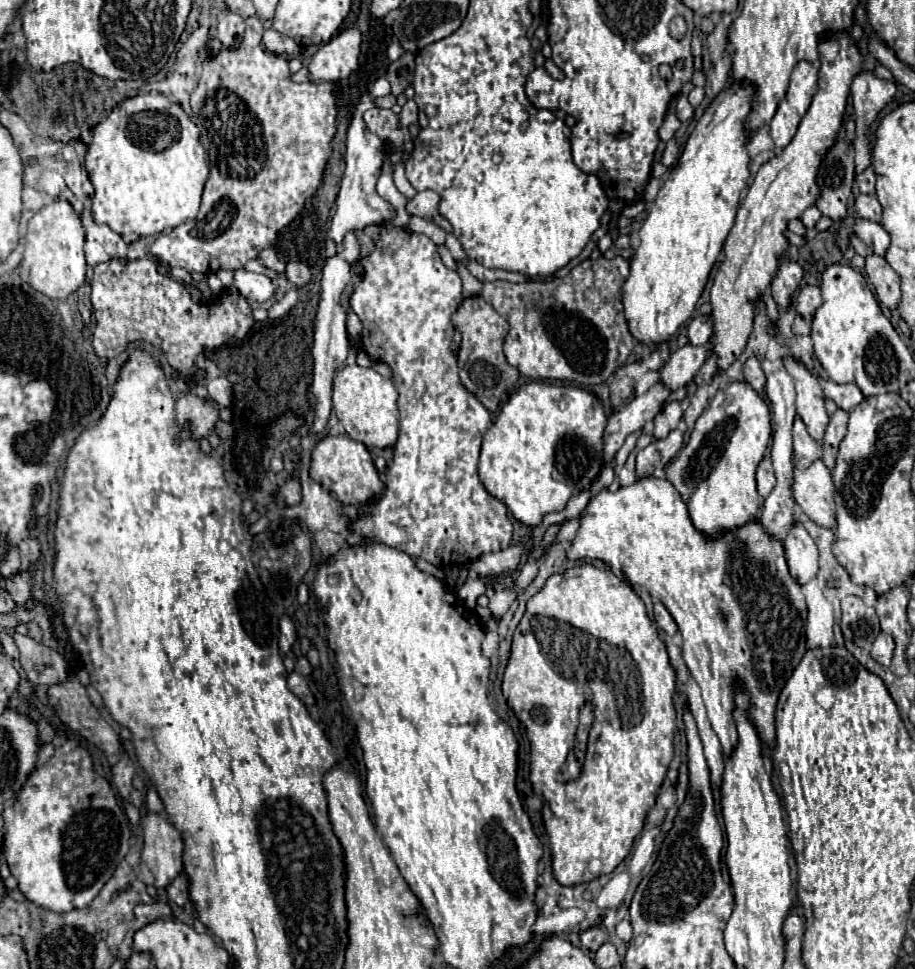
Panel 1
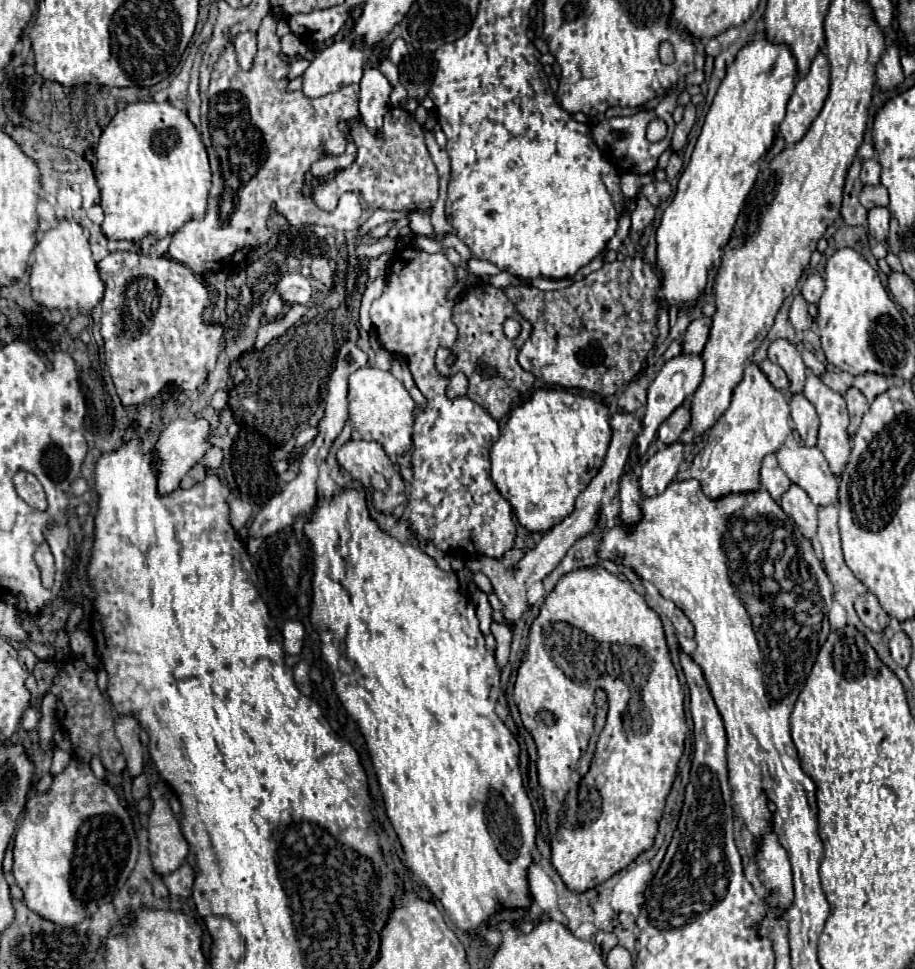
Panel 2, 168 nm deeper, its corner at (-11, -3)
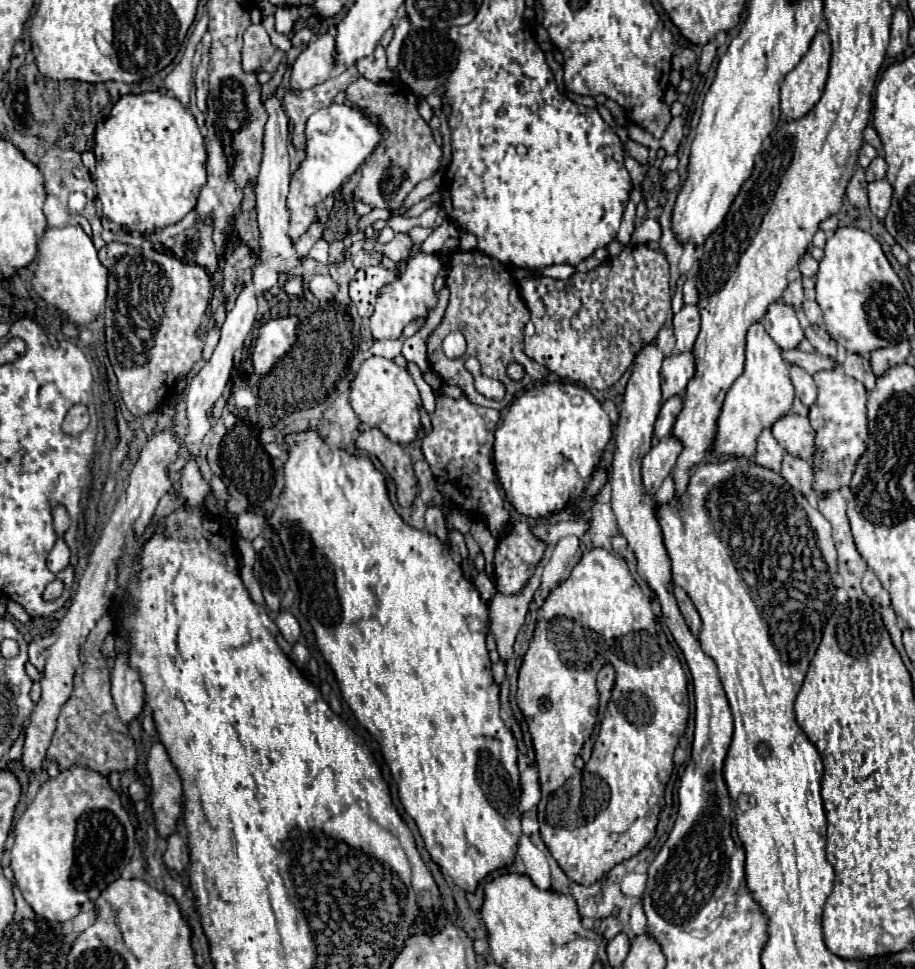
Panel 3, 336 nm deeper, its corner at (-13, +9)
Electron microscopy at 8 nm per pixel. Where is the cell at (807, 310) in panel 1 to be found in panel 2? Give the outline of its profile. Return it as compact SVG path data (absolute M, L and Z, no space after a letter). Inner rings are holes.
M816 273L808 275L808 279L802 285L802 297L808 303L818 303L818 299L820 299L822 293L824 293L824 281L822 281L822 277L816 275Z

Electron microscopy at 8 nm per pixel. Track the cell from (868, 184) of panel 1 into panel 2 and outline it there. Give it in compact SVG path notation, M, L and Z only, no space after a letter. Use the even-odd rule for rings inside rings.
M868 159L862 163L860 179L864 185L878 185L880 183L880 163L874 159Z

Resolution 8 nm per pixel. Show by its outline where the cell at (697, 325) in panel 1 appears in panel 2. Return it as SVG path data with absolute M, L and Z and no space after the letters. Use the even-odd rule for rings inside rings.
M700 317L694 319L684 333L684 341L682 341L682 351L686 355L700 355L706 341L708 341L708 333L710 333L710 317Z

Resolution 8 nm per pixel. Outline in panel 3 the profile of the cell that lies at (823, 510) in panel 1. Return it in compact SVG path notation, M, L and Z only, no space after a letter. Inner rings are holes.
M786 415L778 423L774 423L772 433L776 441L794 457L800 457L804 461L812 461L816 455L814 445L814 429L806 417L800 415Z

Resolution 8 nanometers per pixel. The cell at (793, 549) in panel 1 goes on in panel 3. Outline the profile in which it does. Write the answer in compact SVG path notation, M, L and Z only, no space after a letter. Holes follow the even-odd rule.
M786 453L780 473L804 497L808 497L814 491L814 471L810 463Z

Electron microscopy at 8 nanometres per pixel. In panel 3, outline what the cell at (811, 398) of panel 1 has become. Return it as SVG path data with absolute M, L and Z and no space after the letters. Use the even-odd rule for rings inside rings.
M842 369L818 371L814 375L818 399L810 407L810 423L816 429L816 457L814 457L814 489L826 493L850 483L854 463L866 447L866 389L856 379L844 375Z

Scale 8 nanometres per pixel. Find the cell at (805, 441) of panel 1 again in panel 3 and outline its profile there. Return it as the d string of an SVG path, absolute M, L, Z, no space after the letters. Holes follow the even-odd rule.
M790 367L790 379L792 379L792 385L796 389L798 399L806 407L812 407L816 401L816 387L814 387L812 377L806 371L802 371L800 367Z

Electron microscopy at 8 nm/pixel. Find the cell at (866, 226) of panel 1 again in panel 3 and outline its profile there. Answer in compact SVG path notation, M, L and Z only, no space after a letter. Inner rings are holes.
M886 179L870 183L868 185L868 197L870 197L870 211L878 219L884 219L888 209L890 209L890 201L892 201L892 187L890 187L890 183Z

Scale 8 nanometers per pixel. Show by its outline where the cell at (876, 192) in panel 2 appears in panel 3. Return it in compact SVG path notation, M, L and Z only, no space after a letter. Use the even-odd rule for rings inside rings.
M876 157L876 159L870 163L870 167L866 169L866 181L872 183L872 181L884 179L884 177L886 177L886 169L888 169L886 161L884 161L882 157Z

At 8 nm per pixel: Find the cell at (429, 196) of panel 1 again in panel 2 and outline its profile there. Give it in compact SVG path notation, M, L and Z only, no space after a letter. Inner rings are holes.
M390 107L388 115L384 115L380 133L380 137L372 135L372 131L368 131L360 119L352 121L352 137L358 147L356 161L352 167L338 171L334 179L326 179L314 189L312 197L320 209L332 211L344 191L358 191L372 209L386 211L430 209L436 203L438 171L426 149L422 125L406 109Z

